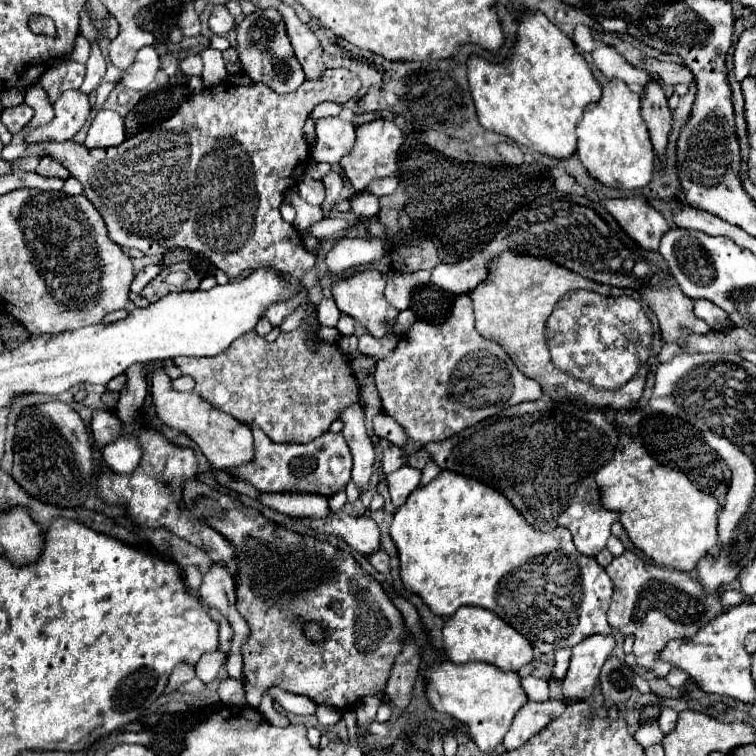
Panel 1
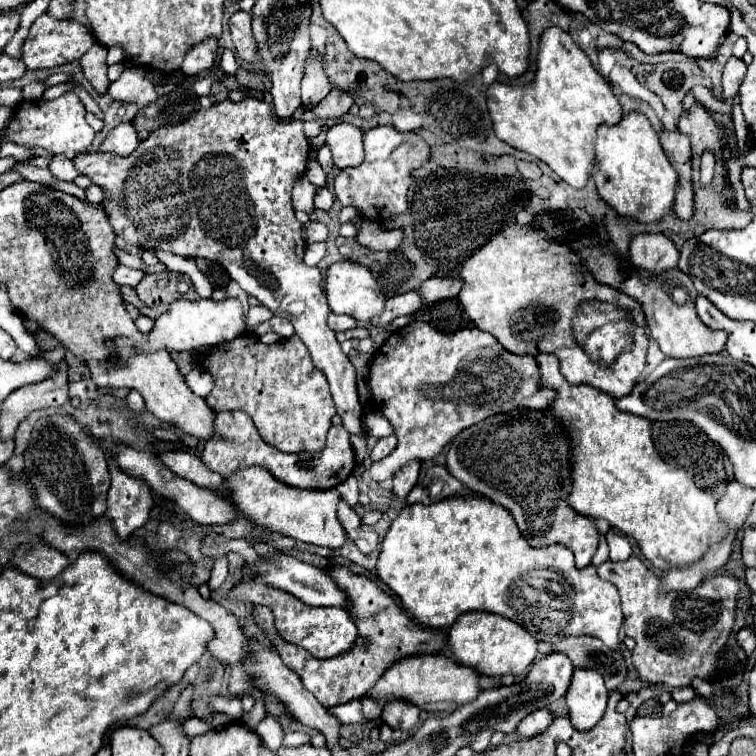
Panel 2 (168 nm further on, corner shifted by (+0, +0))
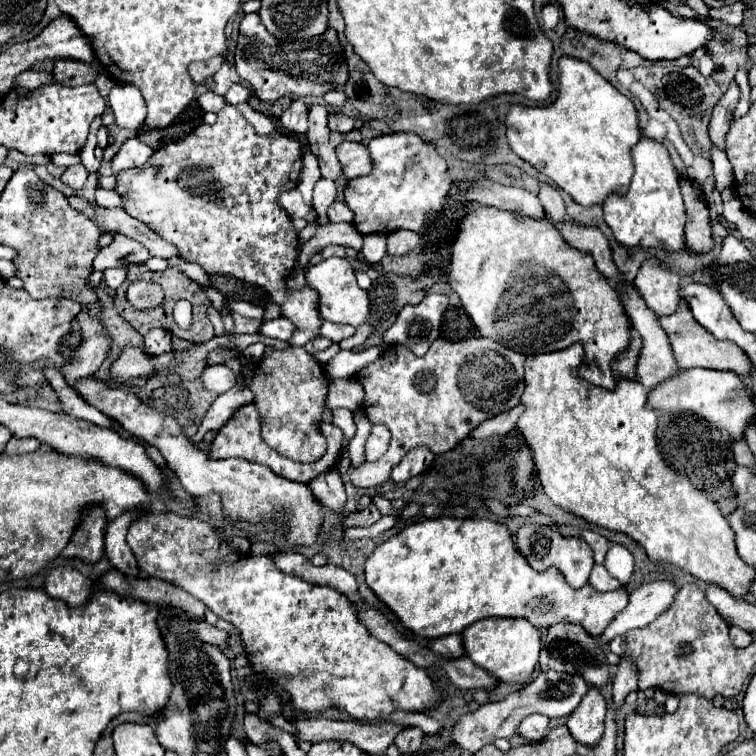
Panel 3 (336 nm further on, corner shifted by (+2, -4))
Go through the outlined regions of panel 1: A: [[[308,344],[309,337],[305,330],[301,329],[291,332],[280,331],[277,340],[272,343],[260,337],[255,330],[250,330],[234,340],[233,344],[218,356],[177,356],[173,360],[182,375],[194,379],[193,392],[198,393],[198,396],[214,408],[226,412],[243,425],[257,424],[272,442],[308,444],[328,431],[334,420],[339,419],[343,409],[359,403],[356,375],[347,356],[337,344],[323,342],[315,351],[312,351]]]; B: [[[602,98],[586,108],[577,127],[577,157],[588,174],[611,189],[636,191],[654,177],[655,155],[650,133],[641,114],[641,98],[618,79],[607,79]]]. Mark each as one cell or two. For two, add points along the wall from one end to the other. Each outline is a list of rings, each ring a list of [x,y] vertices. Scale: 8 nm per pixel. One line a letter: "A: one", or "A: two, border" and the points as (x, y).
A: one
B: one

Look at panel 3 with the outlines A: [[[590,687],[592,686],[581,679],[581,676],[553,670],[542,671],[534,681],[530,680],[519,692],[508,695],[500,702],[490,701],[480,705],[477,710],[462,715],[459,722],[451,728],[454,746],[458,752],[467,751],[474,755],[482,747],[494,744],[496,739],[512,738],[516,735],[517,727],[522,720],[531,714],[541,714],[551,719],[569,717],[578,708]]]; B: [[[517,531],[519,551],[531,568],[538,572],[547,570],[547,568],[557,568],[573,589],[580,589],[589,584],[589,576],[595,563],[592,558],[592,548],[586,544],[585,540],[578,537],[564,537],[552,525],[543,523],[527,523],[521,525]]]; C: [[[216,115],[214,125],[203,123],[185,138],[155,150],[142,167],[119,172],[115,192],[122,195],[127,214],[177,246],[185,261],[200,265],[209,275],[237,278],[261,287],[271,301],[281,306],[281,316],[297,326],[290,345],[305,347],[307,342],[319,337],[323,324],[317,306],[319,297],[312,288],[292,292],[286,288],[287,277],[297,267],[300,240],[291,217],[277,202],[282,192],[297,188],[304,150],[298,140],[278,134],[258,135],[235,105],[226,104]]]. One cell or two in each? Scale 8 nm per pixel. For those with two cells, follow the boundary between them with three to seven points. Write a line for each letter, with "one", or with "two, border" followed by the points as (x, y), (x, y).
A: one
B: one
C: one

